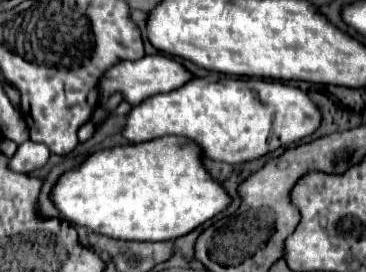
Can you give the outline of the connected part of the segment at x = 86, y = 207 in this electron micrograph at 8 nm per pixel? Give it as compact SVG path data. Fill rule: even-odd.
M180 136L98 150L56 180L50 200L76 226L108 238L148 242L184 236L230 204L226 190L204 170L200 148Z

